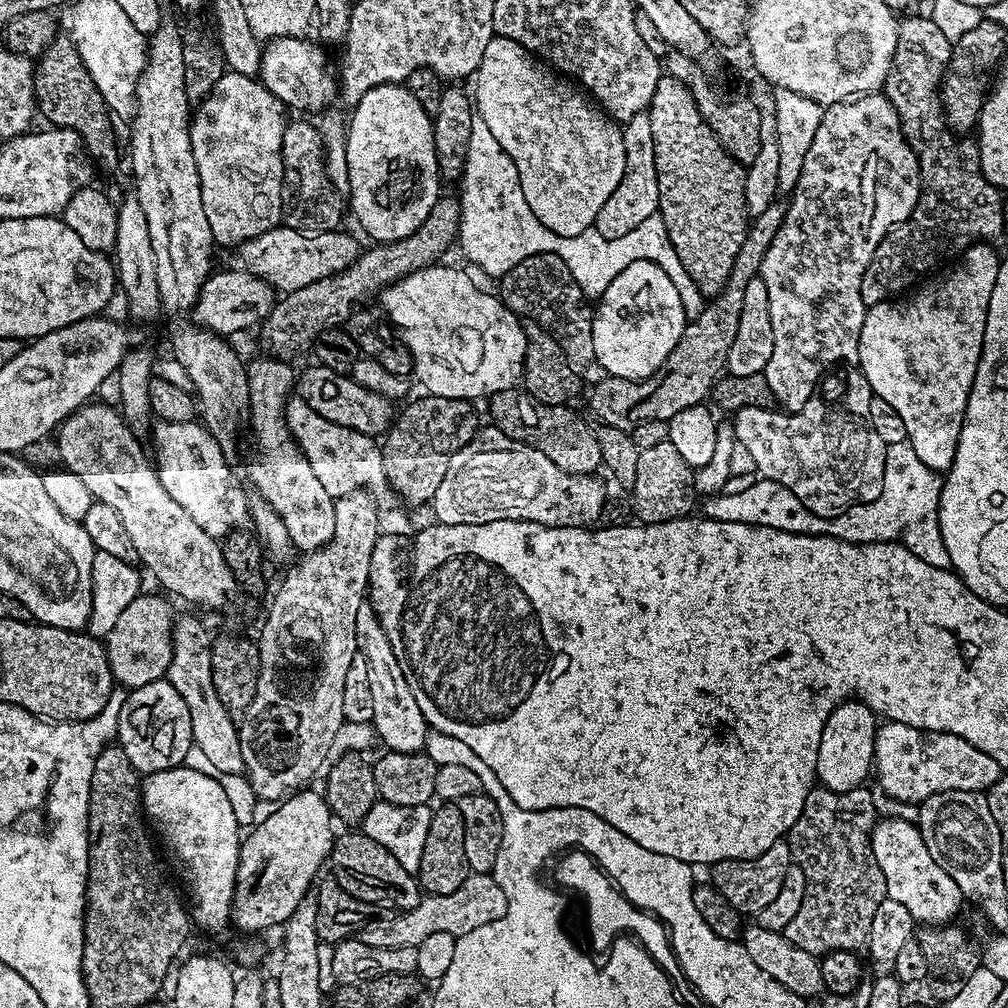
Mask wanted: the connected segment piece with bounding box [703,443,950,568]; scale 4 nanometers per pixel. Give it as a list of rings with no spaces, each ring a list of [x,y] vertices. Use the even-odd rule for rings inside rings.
[[[907,443],[890,444],[886,450],[886,466],[882,478],[882,494],[874,498],[869,504],[849,504],[847,508],[835,513],[831,518],[824,514],[811,512],[803,507],[792,493],[773,480],[757,479],[745,493],[725,496],[723,494],[713,495],[704,504],[703,515],[705,517],[721,520],[722,522],[742,522],[743,524],[757,524],[767,528],[781,528],[784,532],[801,532],[807,536],[833,536],[839,540],[845,540],[851,544],[890,544],[899,542],[907,548],[922,562],[926,562],[935,568],[948,568],[950,565],[950,554],[946,554],[946,542],[942,542],[942,530],[938,522],[938,510],[940,509],[940,486],[941,477],[918,454],[914,454]]]

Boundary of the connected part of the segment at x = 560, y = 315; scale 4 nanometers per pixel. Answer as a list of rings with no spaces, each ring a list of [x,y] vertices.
[[[542,253],[526,258],[505,276],[499,277],[498,284],[498,295],[510,311],[547,329],[556,337],[563,356],[585,385],[591,386],[604,379],[604,367],[602,362],[598,362],[598,354],[594,354],[593,305],[584,306],[582,290],[560,256]]]

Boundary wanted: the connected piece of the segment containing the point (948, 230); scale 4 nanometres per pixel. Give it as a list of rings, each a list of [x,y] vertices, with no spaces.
[[[915,14],[908,15],[899,21],[899,44],[896,47],[892,70],[884,83],[882,92],[899,114],[904,137],[908,139],[908,144],[914,150],[920,163],[920,197],[910,218],[906,218],[906,222],[902,222],[897,228],[889,230],[886,238],[882,238],[878,250],[874,250],[874,258],[870,258],[870,266],[866,266],[866,274],[862,278],[862,302],[865,309],[881,304],[883,300],[899,297],[905,290],[911,289],[917,281],[929,275],[927,272],[935,264],[943,262],[947,252],[963,254],[972,244],[996,242],[996,239],[1006,232],[1006,226],[1002,222],[1002,206],[1006,200],[1005,197],[1000,197],[1003,196],[1001,189],[993,188],[986,178],[984,165],[980,162],[979,143],[972,138],[961,138],[949,131],[947,127],[944,129],[936,125],[940,123],[943,125],[946,120],[940,98],[940,86],[944,82],[948,64],[952,60],[954,44],[947,40],[932,20],[920,18]]]

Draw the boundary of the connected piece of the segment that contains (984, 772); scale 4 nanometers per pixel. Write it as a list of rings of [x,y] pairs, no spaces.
[[[891,722],[881,723],[876,729],[872,763],[874,776],[880,779],[880,788],[886,795],[915,802],[943,792],[987,793],[1002,775],[998,762],[990,754],[982,754],[978,746],[970,746],[966,738]]]

